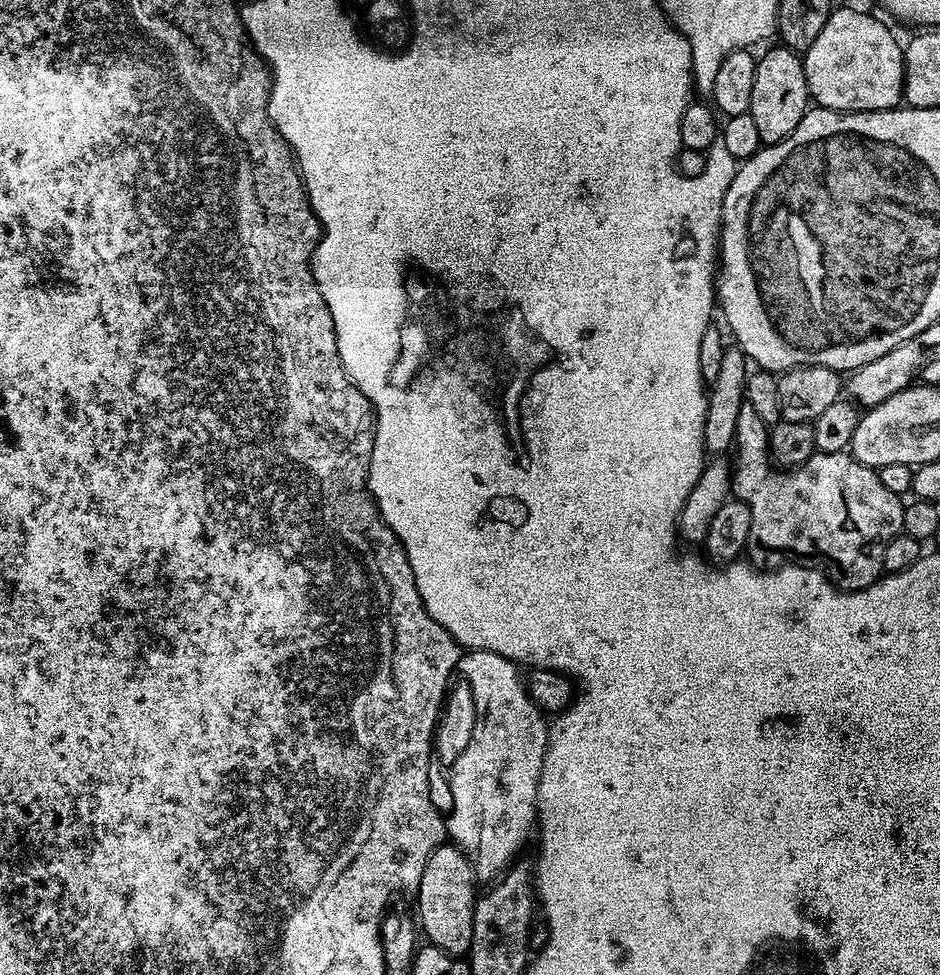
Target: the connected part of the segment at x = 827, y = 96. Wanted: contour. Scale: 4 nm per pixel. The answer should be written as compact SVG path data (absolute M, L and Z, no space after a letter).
M833 7L830 18L826 18L826 26L822 26L818 38L814 38L813 44L802 53L802 59L804 61L804 73L808 83L809 97L819 107L829 108L835 112L884 112L887 108L897 107L904 100L904 49L901 41L896 41L895 34L878 17L871 16L868 12L859 12L856 8Z

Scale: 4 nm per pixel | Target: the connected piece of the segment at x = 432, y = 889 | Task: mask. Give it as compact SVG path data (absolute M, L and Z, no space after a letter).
M451 842L441 844L434 850L434 854L430 854L426 870L422 870L422 882L414 892L415 915L418 917L418 928L423 939L435 948L441 948L446 954L467 957L474 934L477 895L478 884L472 874L472 864L463 850Z

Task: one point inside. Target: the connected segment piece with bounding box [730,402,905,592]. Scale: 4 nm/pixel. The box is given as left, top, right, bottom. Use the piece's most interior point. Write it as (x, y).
(832, 513)

